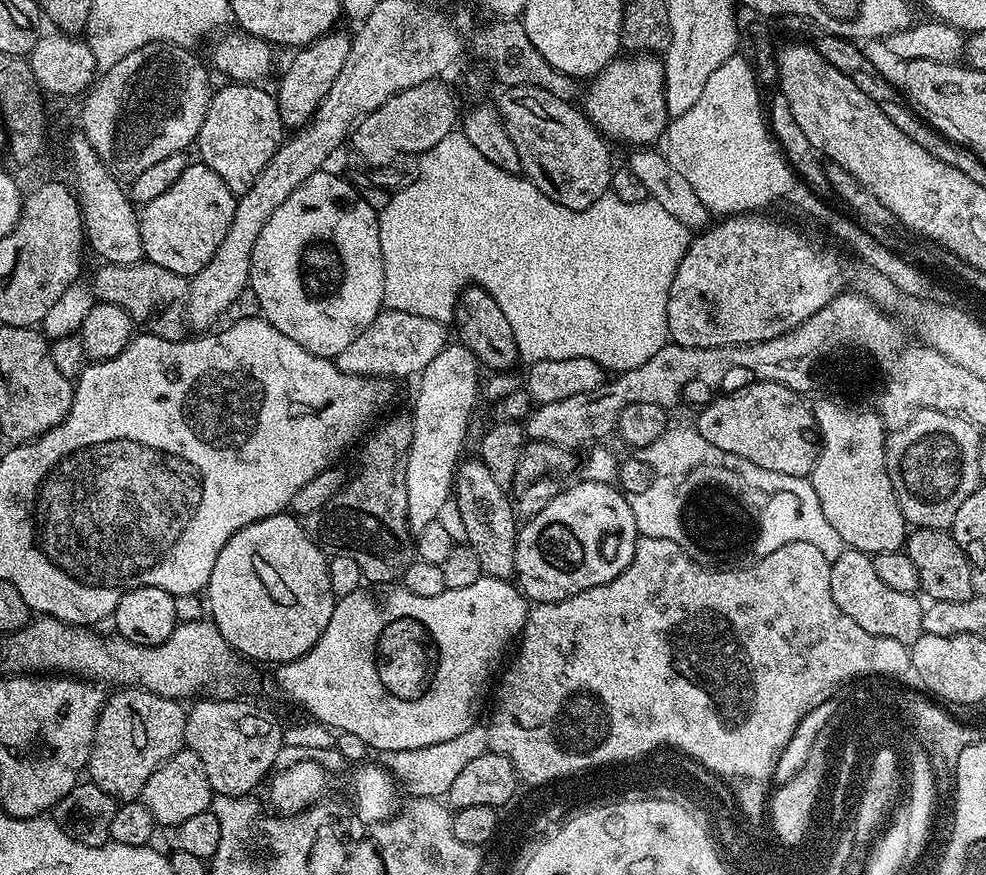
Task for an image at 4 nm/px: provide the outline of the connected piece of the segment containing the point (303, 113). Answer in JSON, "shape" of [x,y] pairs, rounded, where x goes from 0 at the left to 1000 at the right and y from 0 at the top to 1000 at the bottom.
{"shape":[[[339,34],[301,58],[303,61],[295,69],[280,102],[283,133],[291,147],[303,149],[316,137],[327,112],[334,106],[343,82],[350,74],[355,55],[356,42]]]}

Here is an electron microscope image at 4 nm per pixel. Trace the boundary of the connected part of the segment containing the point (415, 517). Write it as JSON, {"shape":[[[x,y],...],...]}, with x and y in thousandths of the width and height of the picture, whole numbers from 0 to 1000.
{"shape":[[[467,391],[455,392],[446,405],[428,425],[425,426],[426,449],[422,453],[422,475],[418,481],[418,510],[412,530],[412,587],[414,601],[419,609],[426,609],[436,597],[446,592],[446,585],[456,574],[460,562],[462,536],[468,529],[467,515],[471,512],[471,502],[475,498],[475,479],[479,475],[479,465],[483,456],[489,453],[489,417],[482,403]]]}

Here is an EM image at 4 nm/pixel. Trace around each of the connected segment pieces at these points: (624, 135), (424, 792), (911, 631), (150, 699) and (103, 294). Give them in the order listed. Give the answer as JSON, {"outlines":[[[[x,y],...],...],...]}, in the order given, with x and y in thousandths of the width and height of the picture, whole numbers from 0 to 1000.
{"outlines":[[[[630,63],[595,93],[590,127],[618,161],[641,165],[637,167],[661,167],[668,155],[670,159],[674,154],[680,141],[673,111],[673,75],[664,63],[641,63],[645,64]]],[[[487,827],[477,834],[456,843],[454,848],[437,850],[436,854],[421,855],[414,858],[396,858],[386,863],[388,877],[410,899],[413,898],[417,911],[423,913],[445,913],[451,911],[456,897],[463,889],[466,881],[495,857],[495,837]]],[[[858,629],[849,640],[843,641],[843,646],[842,674],[850,697],[854,697],[858,706],[866,706],[878,725],[907,729],[907,734],[922,738],[935,726],[937,690],[929,687],[930,682],[926,679],[915,679],[915,674],[899,670],[899,665],[895,665],[886,653],[881,632]]],[[[126,784],[101,806],[87,887],[119,917],[141,914],[152,885],[188,854],[191,815],[188,806],[141,784]]],[[[149,299],[140,302],[102,301],[100,305],[101,307],[94,313],[93,320],[91,319],[91,333],[100,346],[124,350],[124,354],[128,354],[128,359],[132,359],[132,363],[136,368],[150,366],[149,378],[163,384],[166,389],[182,389],[188,383],[192,317],[182,315],[176,313],[176,309],[168,309],[164,304]]]]}

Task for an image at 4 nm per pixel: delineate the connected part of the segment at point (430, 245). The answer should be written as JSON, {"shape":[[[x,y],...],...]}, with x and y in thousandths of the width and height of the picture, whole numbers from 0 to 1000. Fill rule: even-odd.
{"shape":[[[459,149],[456,153],[452,153],[452,158],[448,158],[448,162],[444,162],[444,167],[440,167],[428,175],[426,178],[426,198],[424,199],[424,203],[416,213],[399,218],[395,223],[391,240],[384,242],[383,250],[385,253],[385,275],[387,277],[387,299],[389,301],[389,347],[395,353],[412,355],[416,359],[431,361],[434,365],[454,368],[459,365],[462,355],[462,345],[466,343],[468,334],[476,327],[486,327],[499,337],[501,345],[505,345],[505,350],[509,350],[509,359],[513,359],[513,365],[517,367],[517,377],[521,377],[521,391],[525,391],[525,400],[532,413],[534,410],[535,414],[543,414],[545,411],[565,411],[566,409],[596,409],[602,414],[606,414],[621,427],[638,425],[647,418],[651,418],[651,414],[655,414],[657,409],[663,409],[663,405],[667,405],[667,400],[671,400],[674,393],[678,392],[677,337],[680,336],[680,327],[682,326],[684,313],[692,299],[694,287],[698,285],[700,265],[699,262],[692,258],[692,254],[688,254],[688,249],[684,249],[681,245],[675,245],[675,240],[671,240],[671,235],[667,235],[659,226],[651,231],[631,231],[626,224],[618,222],[606,226],[606,231],[602,231],[602,235],[598,235],[589,242],[583,242],[574,235],[566,235],[566,231],[554,226],[554,222],[550,222],[550,217],[546,217],[546,213],[542,213],[539,206],[530,200],[509,194],[505,190],[501,190],[501,185],[493,185],[493,181],[489,181],[489,176],[485,176],[485,171],[481,171],[481,167],[477,167],[477,162],[471,157],[470,150]]]}

